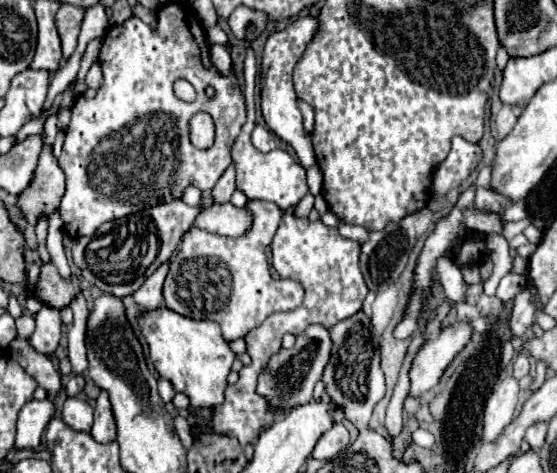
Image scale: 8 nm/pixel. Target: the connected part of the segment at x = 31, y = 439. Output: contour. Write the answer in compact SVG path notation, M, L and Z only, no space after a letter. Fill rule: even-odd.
M28 401L18 413L18 427L16 427L16 449L38 449L42 433L48 421L54 417L56 405L54 401Z

